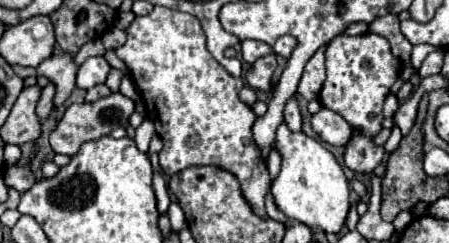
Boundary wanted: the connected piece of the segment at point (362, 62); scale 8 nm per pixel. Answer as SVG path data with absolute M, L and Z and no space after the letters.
M361 34L361 36L337 36L329 42L327 56L327 78L319 92L319 100L325 108L341 114L353 128L353 136L347 144L345 166L355 172L371 174L383 158L383 148L371 142L371 136L381 130L383 122L383 102L389 94L389 88L401 76L401 60L391 54L389 42L379 34Z

